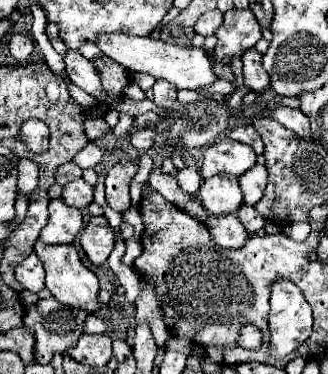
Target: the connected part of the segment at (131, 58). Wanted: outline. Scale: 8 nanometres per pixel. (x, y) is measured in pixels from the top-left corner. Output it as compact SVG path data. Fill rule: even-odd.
M102 33L96 45L106 57L124 65L128 71L148 73L154 79L164 79L176 85L178 89L198 89L216 81L216 75L212 73L212 67L210 67L208 53L200 47L182 47L182 45L164 43L160 39L152 39L152 37L130 37L122 33L108 33L108 35Z

